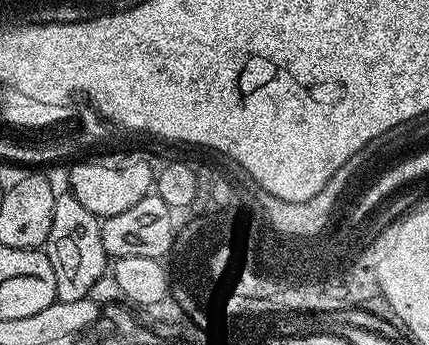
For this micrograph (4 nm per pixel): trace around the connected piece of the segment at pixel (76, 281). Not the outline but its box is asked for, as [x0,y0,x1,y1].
[44,192,108,302]

